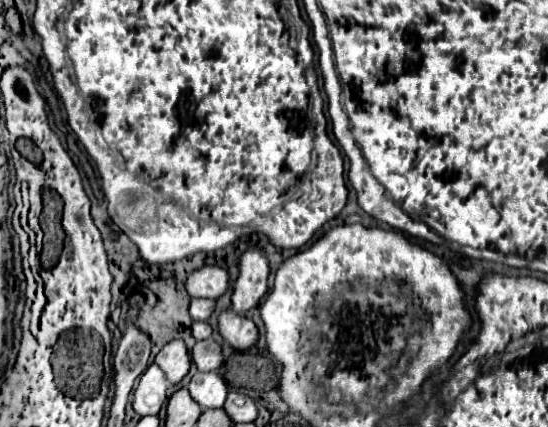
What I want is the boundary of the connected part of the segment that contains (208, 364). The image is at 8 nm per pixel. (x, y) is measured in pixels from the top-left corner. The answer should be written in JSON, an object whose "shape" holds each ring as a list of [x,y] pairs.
{"shape":[[[207,338],[207,340],[199,340],[193,350],[191,350],[191,356],[193,356],[193,362],[197,364],[197,368],[201,372],[211,372],[211,370],[219,370],[225,362],[223,358],[223,350],[221,346],[213,340],[213,338]]]}

